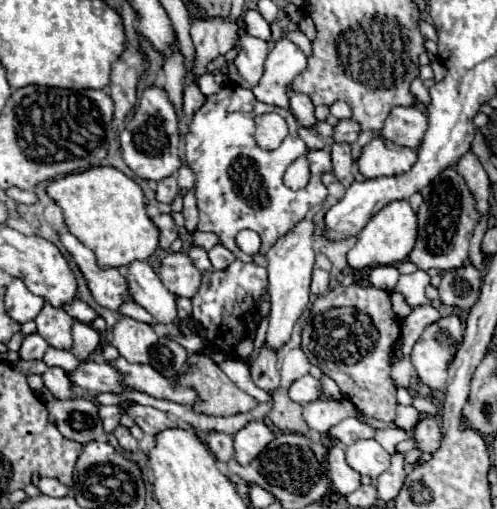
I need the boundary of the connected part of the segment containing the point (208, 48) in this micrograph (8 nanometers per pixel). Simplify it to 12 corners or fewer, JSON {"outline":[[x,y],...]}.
{"outline":[[222,18],[192,22],[192,72],[234,48],[238,26]]}

